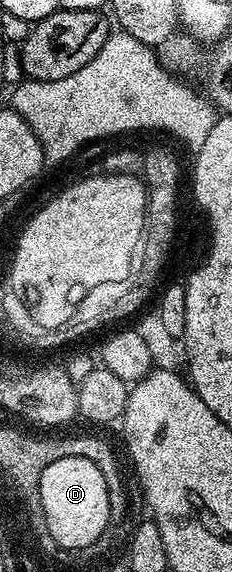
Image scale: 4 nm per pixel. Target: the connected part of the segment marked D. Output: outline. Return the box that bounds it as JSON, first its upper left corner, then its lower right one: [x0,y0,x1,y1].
[40,456,111,551]

